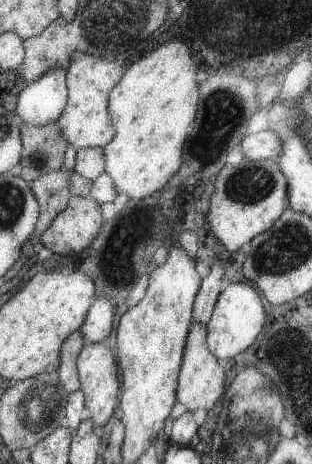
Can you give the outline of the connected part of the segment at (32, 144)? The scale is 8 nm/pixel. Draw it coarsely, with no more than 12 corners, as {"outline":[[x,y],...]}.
{"outline":[[23,123],[21,179],[65,167],[71,145],[59,123]]}

